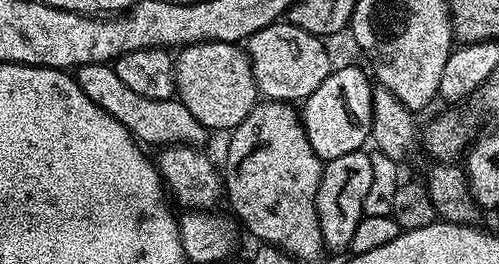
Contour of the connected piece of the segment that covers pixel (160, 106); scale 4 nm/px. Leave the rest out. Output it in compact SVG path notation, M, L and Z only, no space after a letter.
M111 63L84 64L81 68L75 69L74 75L78 86L82 86L82 94L86 94L86 98L90 98L90 102L102 106L102 110L106 110L106 114L118 118L118 122L122 122L122 126L126 126L126 130L130 135L136 137L141 145L171 146L173 144L191 144L200 146L203 145L203 140L210 136L209 129L204 128L202 122L198 122L198 118L194 118L194 114L190 114L190 110L186 110L186 106L178 98L171 100L142 98L142 94L137 94L135 90L130 90L130 86L123 84L122 78L118 78L116 69Z

